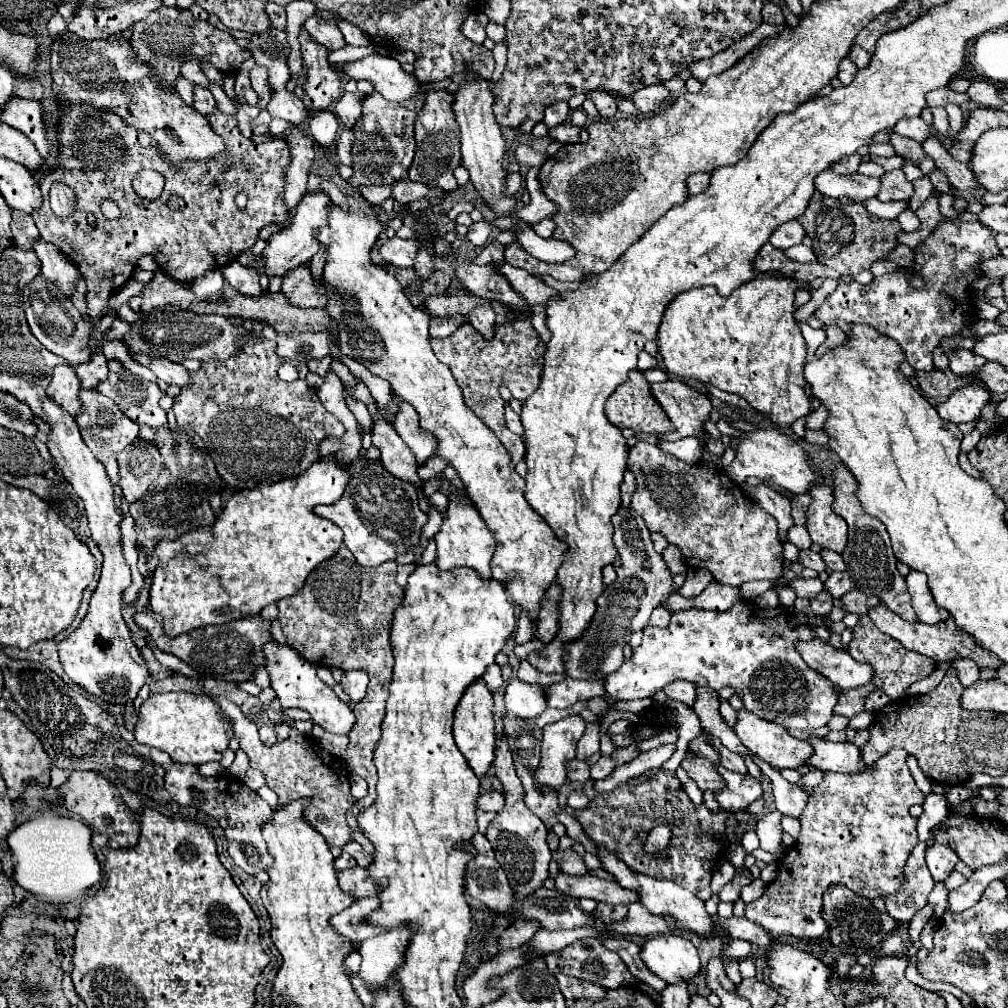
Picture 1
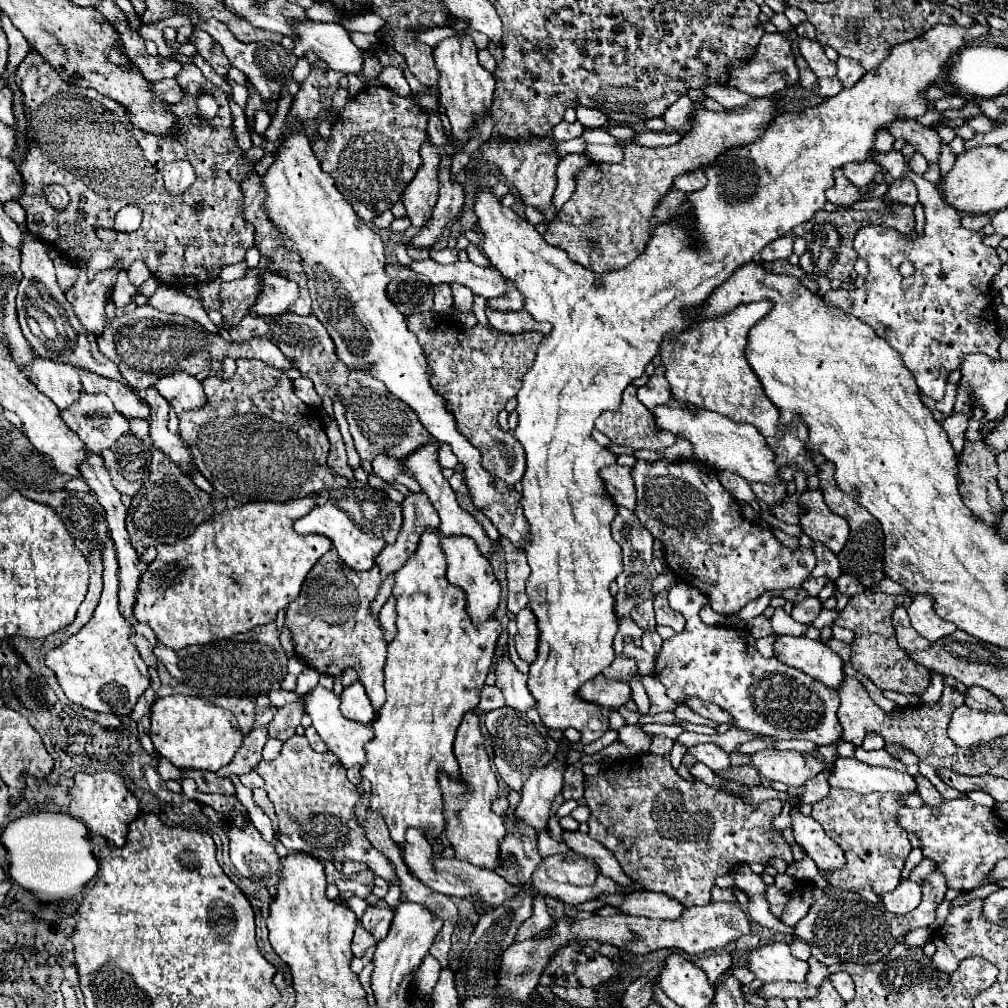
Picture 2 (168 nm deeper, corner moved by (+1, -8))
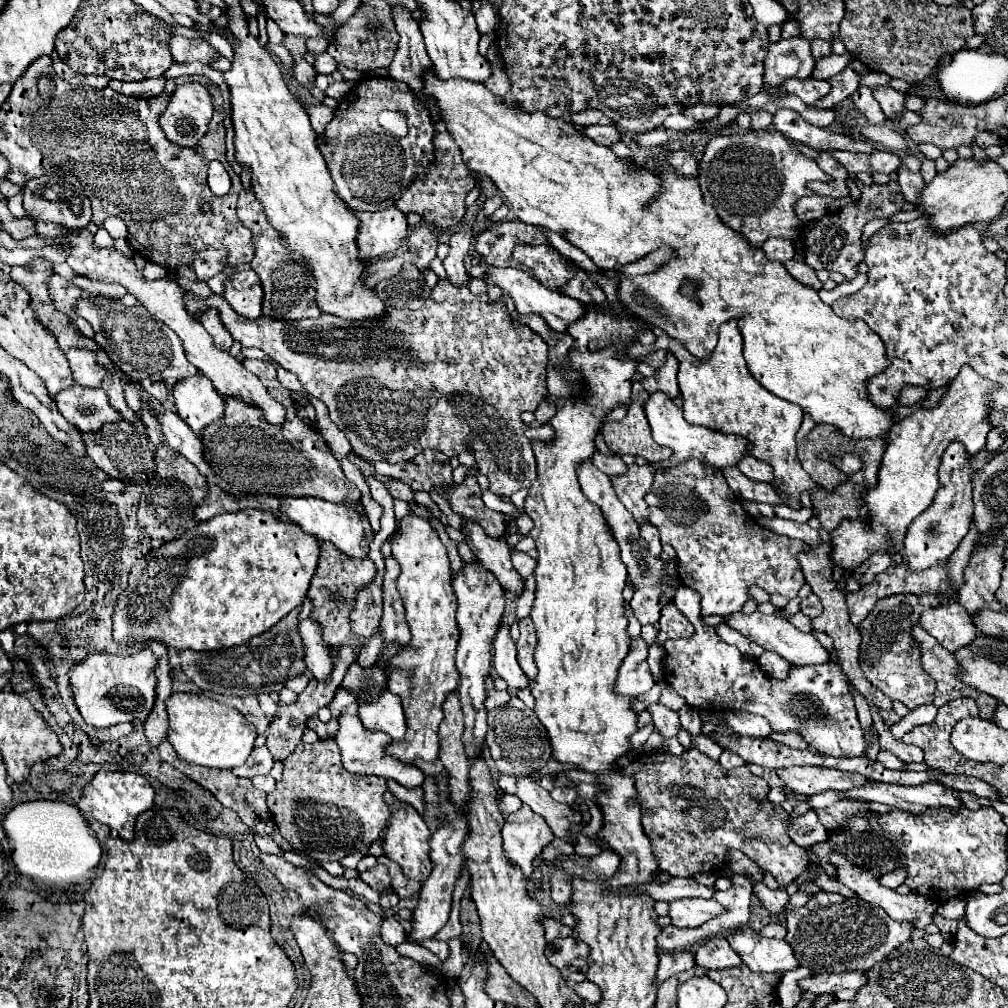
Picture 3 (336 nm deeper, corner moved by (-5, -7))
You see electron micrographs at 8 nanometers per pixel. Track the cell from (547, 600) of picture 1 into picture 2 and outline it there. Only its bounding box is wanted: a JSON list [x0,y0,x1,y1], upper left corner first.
[516,608,538,664]

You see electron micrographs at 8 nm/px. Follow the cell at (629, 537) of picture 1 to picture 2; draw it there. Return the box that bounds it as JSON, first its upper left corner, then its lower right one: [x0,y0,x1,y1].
[612,506,658,620]

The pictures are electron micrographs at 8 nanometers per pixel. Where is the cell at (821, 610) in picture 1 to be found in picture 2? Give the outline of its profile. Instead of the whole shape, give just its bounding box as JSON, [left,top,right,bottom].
[790,596,822,624]

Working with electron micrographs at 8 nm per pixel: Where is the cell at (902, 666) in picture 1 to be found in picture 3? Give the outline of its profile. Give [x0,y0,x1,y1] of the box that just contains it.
[860,593,940,709]

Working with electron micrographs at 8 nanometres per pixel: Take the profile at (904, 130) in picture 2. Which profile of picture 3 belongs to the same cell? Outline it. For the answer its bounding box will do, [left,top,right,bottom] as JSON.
[874,85,906,119]

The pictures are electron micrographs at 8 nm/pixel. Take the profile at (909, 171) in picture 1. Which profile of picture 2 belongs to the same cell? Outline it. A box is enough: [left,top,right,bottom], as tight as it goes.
[824,152,1002,400]

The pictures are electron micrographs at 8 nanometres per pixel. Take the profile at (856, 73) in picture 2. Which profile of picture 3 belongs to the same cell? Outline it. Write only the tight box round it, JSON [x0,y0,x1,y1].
[814,67,860,109]

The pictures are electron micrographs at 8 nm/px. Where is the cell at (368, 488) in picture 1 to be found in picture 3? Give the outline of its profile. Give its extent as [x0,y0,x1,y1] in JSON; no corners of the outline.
[280,497,374,559]

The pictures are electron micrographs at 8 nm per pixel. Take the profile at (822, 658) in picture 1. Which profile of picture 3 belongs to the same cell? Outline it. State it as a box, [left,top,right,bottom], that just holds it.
[724,611,828,665]

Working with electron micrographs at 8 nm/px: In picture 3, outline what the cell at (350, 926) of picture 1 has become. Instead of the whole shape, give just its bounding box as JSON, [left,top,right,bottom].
[382,917,406,947]

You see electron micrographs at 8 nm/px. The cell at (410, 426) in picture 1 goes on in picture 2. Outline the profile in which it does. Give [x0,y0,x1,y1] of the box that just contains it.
[404,442,494,556]

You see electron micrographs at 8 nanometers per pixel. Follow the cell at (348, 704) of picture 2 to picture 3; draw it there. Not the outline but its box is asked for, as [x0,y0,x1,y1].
[358,689,406,741]

